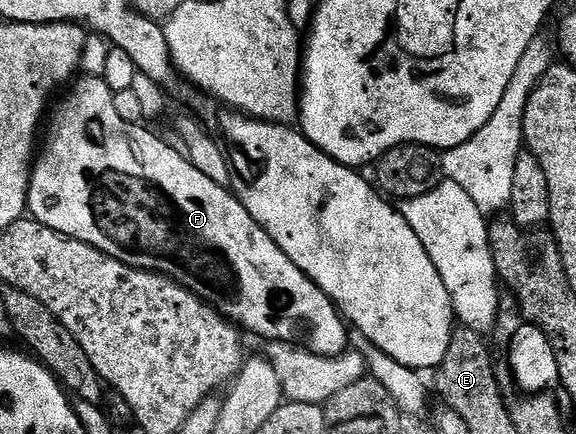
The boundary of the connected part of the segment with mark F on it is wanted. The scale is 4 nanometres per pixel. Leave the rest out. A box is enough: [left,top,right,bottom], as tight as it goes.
[27,75,350,357]

